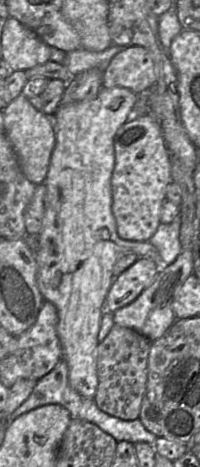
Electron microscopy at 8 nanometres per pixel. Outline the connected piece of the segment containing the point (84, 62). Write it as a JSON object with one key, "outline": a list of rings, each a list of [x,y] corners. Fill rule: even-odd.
{"outline":[[[111,44],[108,48],[99,52],[80,48],[68,52],[63,61],[63,65],[73,75],[77,75],[92,68],[105,71],[112,58],[125,48],[127,48],[127,46],[119,46],[116,44]]]}

